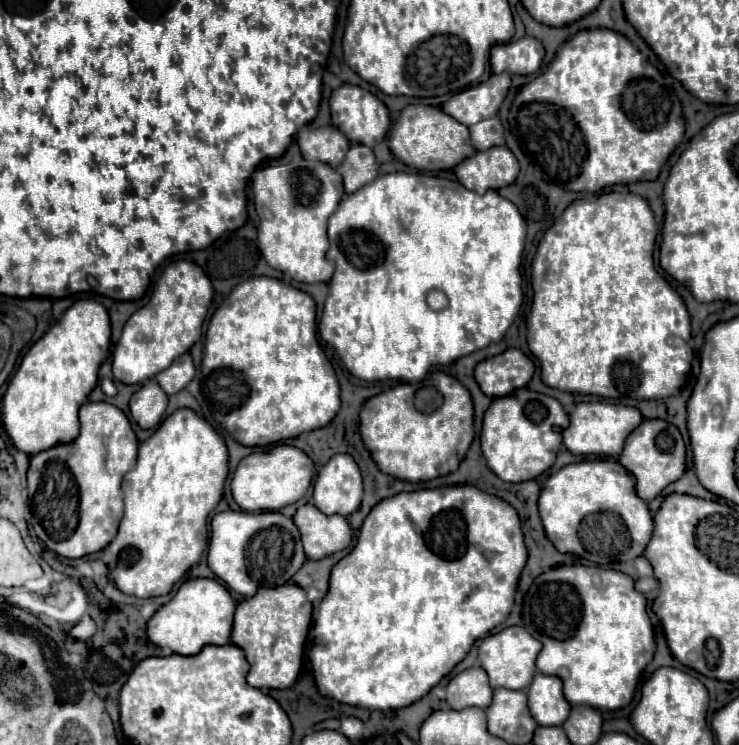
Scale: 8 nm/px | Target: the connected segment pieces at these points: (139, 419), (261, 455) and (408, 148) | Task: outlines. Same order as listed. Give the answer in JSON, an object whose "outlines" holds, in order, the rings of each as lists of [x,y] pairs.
{"outlines":[[[[149,379],[141,389],[137,389],[129,401],[131,415],[135,423],[141,429],[151,429],[159,425],[165,409],[167,409],[167,395],[165,391],[155,383],[155,379]]],[[[275,445],[269,451],[259,451],[241,459],[231,481],[231,493],[235,503],[243,511],[249,513],[279,511],[299,501],[309,489],[311,479],[313,479],[313,463],[301,449],[291,445]]],[[[407,105],[389,133],[391,153],[405,165],[421,171],[447,171],[475,153],[469,129],[431,105]]]]}

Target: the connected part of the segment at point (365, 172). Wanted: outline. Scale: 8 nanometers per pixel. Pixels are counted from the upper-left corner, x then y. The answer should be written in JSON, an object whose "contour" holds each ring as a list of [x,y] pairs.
{"contour":[[[351,145],[349,153],[345,155],[345,161],[337,167],[337,171],[343,177],[345,193],[355,193],[357,189],[371,183],[377,177],[379,167],[377,167],[375,155],[369,147]]]}

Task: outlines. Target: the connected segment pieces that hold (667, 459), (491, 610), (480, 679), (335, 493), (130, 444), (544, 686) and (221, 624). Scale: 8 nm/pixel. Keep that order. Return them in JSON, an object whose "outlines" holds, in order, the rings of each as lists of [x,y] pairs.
{"outlines":[[[[645,419],[625,443],[619,463],[635,475],[635,489],[643,501],[655,499],[669,483],[677,481],[685,473],[685,441],[679,429],[663,419]]],[[[451,485],[451,487],[439,487],[439,489],[421,489],[413,493],[399,493],[393,497],[387,497],[379,501],[361,525],[357,545],[349,555],[345,555],[331,571],[331,583],[325,599],[314,611],[311,631],[307,637],[307,655],[311,661],[311,669],[315,675],[315,683],[319,687],[319,693],[323,697],[331,697],[339,703],[363,707],[371,711],[389,711],[389,709],[401,709],[407,707],[421,697],[425,697],[451,669],[465,659],[473,643],[495,627],[499,627],[511,611],[515,587],[519,581],[519,575],[527,563],[527,547],[523,543],[521,525],[517,521],[517,511],[501,501],[499,497],[487,495],[479,491],[473,485]]],[[[471,667],[453,677],[447,685],[447,703],[451,709],[461,711],[467,707],[489,707],[493,689],[481,667]]],[[[333,455],[313,485],[313,503],[325,515],[347,517],[359,509],[363,479],[351,455]]],[[[87,401],[79,409],[81,433],[69,445],[57,445],[49,451],[41,451],[31,457],[29,473],[27,473],[27,489],[29,489],[29,505],[31,505],[31,525],[37,537],[57,555],[77,559],[83,555],[97,553],[109,545],[109,541],[117,535],[119,521],[123,517],[123,493],[121,483],[125,473],[133,469],[137,459],[137,437],[131,429],[127,415],[109,403],[93,403]]],[[[537,673],[527,691],[529,711],[539,725],[563,725],[569,717],[571,705],[563,697],[563,683],[559,677]]],[[[189,579],[177,595],[165,603],[147,623],[147,637],[159,645],[169,647],[177,655],[197,655],[205,645],[227,645],[233,627],[235,601],[229,591],[215,579]]]]}

